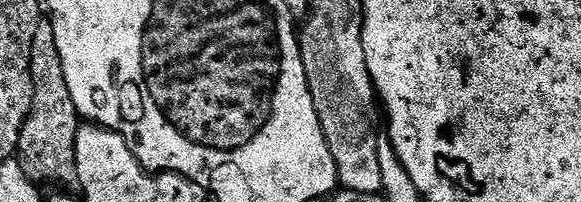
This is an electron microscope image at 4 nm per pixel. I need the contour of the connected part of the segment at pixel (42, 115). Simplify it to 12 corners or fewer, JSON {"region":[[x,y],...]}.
{"region":[[56,33],[32,37],[32,109],[16,162],[35,185],[75,178],[80,116]]}

